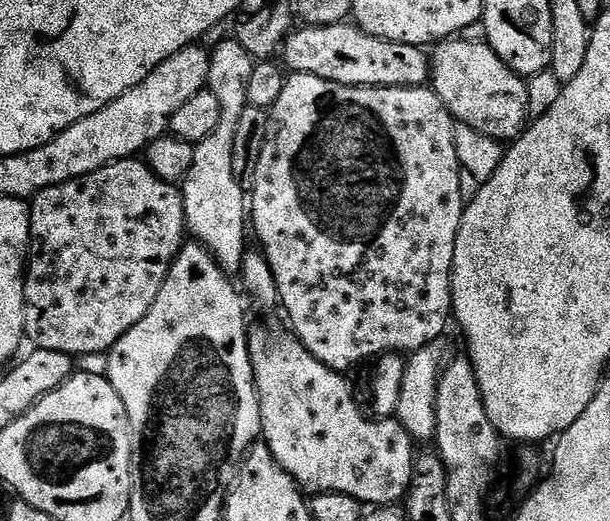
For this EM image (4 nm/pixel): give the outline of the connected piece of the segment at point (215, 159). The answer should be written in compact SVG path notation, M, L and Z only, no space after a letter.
M234 37L224 40L215 51L209 52L209 56L208 91L214 94L213 102L220 114L218 123L212 128L210 134L195 146L194 164L182 180L180 190L186 214L187 232L214 256L214 260L227 275L234 277L241 272L242 258L248 250L248 244L246 244L248 199L233 172L233 139L240 115L248 106L246 100L248 83L256 60Z

